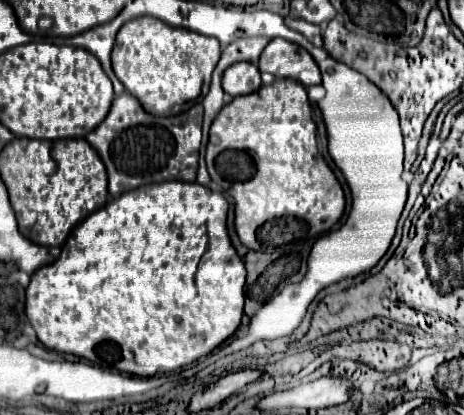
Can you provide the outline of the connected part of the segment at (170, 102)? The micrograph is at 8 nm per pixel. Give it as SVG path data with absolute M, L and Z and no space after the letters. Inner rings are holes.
M137 17L127 21L119 29L111 61L119 81L127 89L131 89L129 93L135 95L139 103L147 107L147 111L151 111L153 115L179 115L179 111L187 111L187 107L203 101L203 95L207 95L209 91L211 73L219 61L219 55L221 55L221 45L213 37L205 37L187 29L169 27L155 17Z

